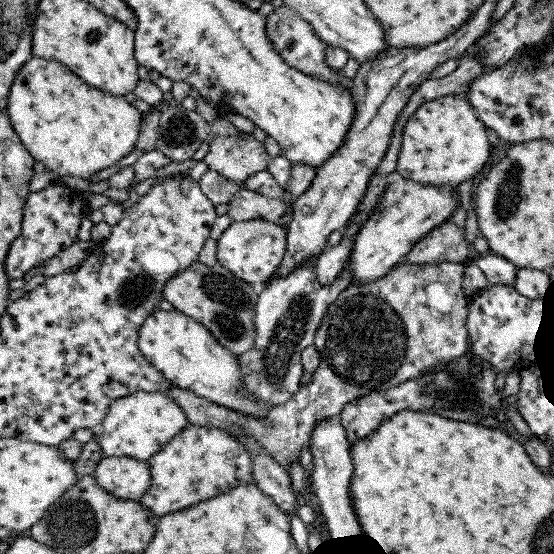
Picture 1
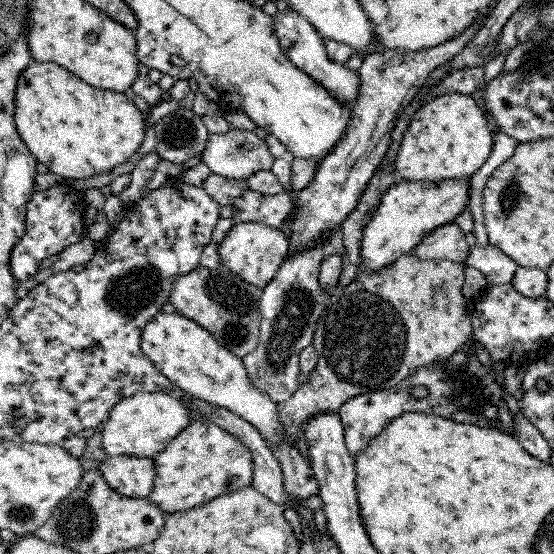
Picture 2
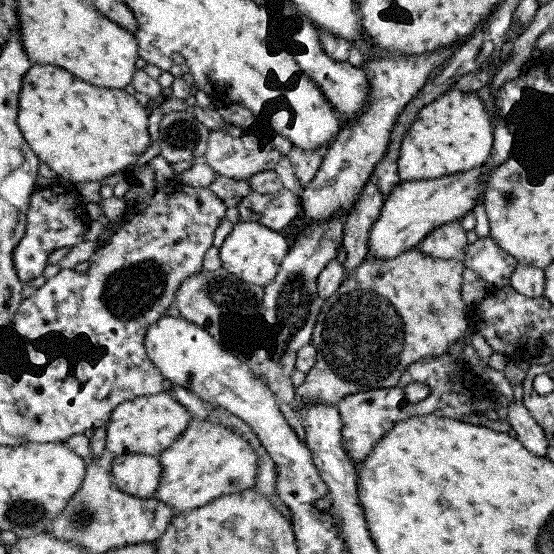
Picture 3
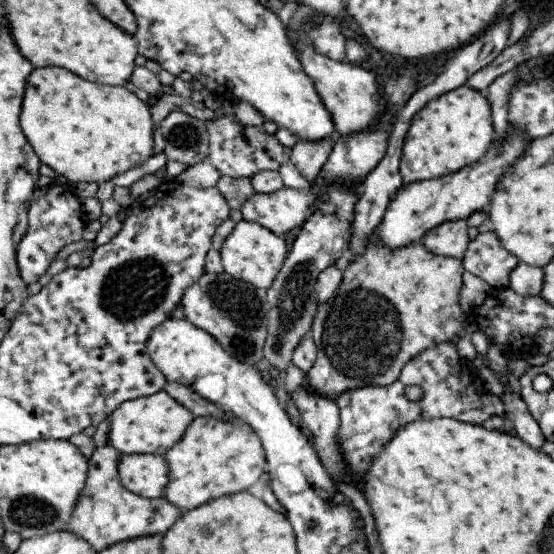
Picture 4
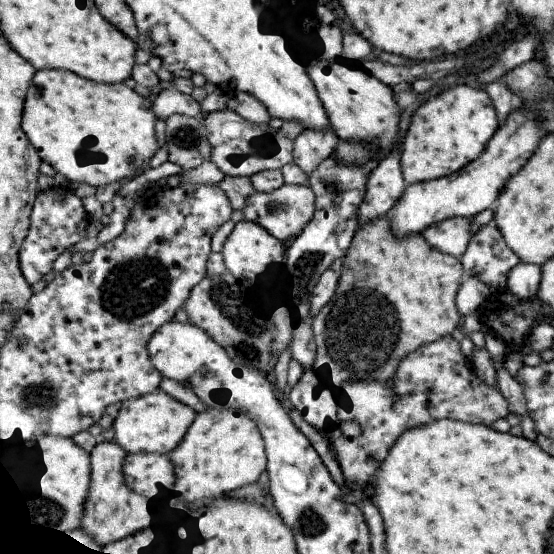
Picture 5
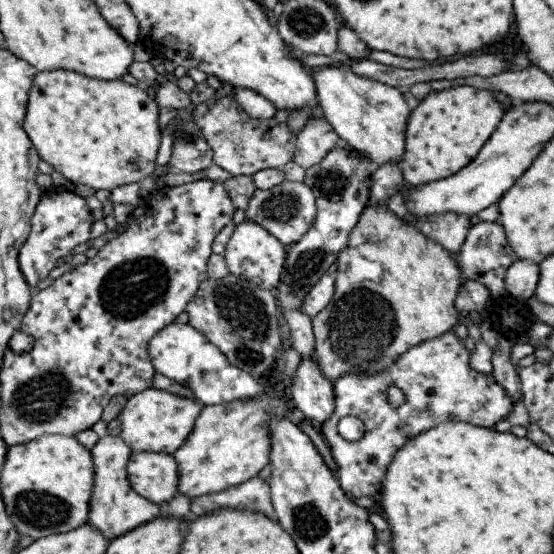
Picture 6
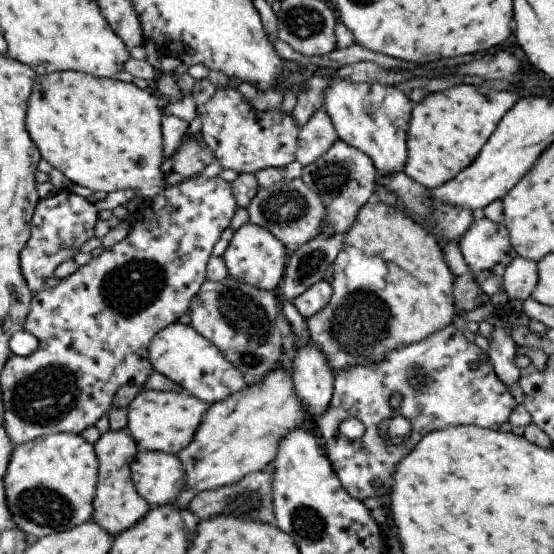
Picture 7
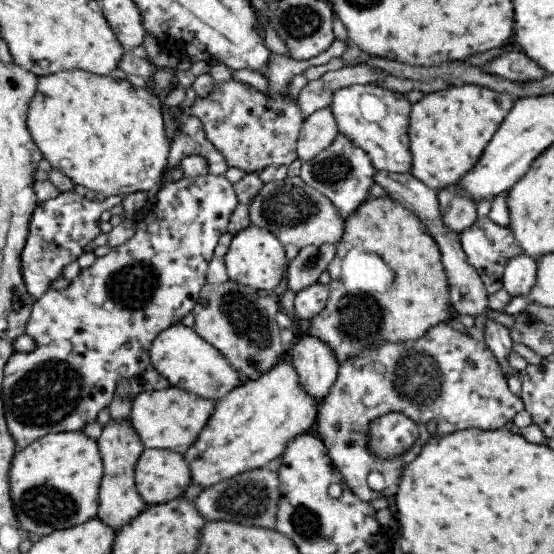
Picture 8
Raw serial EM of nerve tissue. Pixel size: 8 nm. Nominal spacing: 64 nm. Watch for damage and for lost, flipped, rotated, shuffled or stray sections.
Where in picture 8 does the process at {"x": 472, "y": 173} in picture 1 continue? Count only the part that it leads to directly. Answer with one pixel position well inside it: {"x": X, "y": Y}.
{"x": 451, "y": 129}

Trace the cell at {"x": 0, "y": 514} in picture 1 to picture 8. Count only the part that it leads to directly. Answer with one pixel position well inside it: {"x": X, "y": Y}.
{"x": 56, "y": 481}

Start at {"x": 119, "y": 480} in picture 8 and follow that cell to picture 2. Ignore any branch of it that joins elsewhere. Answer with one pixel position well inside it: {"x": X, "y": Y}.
{"x": 95, "y": 521}

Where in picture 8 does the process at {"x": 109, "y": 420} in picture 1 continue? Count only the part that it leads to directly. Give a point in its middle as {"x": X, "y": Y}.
{"x": 171, "y": 419}

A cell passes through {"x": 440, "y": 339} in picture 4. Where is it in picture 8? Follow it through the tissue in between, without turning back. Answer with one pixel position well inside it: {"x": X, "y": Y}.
{"x": 388, "y": 283}

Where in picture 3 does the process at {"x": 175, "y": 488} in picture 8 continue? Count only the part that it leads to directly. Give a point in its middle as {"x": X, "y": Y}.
{"x": 140, "y": 475}

